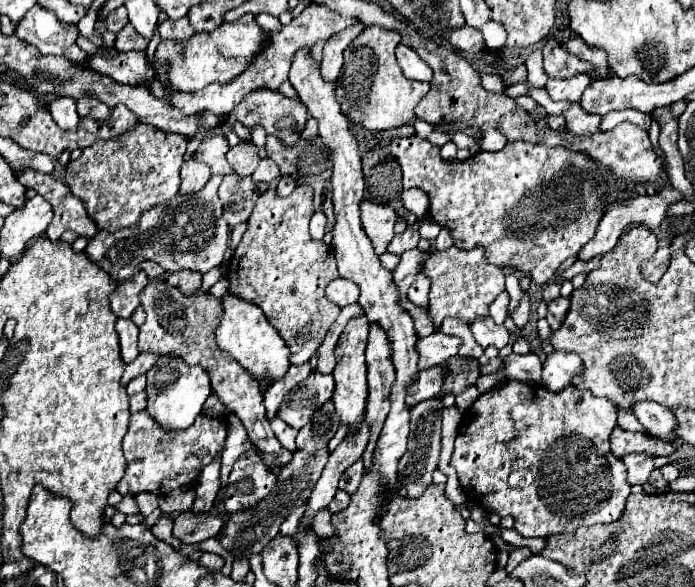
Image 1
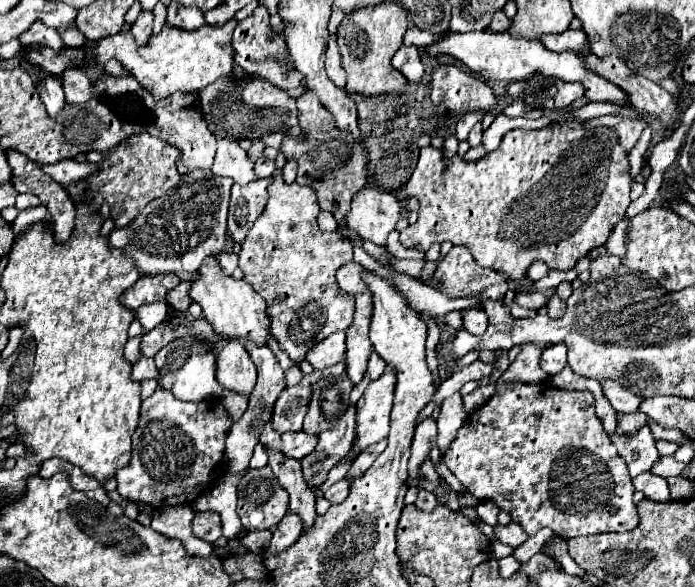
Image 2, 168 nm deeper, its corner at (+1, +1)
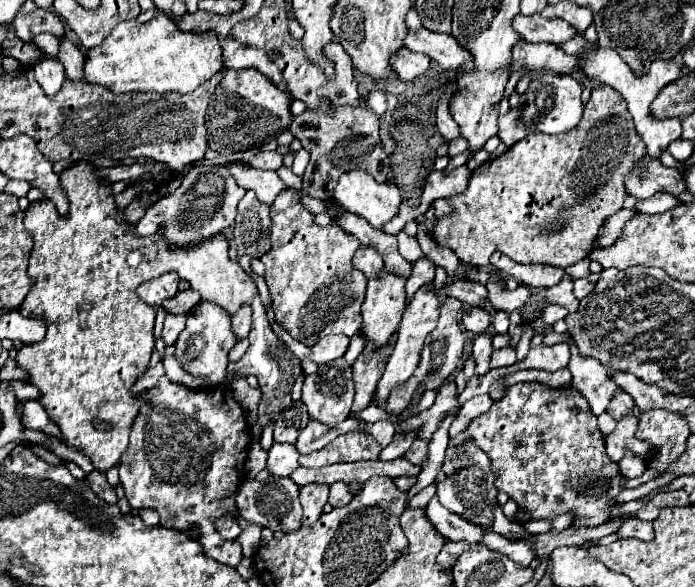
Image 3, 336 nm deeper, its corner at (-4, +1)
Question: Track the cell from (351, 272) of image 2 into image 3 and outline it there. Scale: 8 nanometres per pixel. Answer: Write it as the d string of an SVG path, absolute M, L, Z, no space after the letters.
M360 245L360 249L354 253L352 265L358 267L366 275L366 279L374 277L374 273L380 273L384 269L382 257L368 245Z

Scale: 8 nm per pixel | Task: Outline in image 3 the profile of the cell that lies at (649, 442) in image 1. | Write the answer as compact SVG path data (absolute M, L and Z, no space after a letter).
M618 391L616 395L614 395L614 399L610 401L610 405L608 405L608 411L610 411L610 415L616 419L616 421L620 421L628 411L632 411L634 409L634 399L628 395L628 393L622 393L622 391Z

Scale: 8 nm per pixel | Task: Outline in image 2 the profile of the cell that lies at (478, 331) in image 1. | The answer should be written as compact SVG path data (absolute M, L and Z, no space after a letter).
M483 309L463 311L463 327L465 327L471 335L481 335L481 333L485 333L487 325L489 325L489 321L487 321Z

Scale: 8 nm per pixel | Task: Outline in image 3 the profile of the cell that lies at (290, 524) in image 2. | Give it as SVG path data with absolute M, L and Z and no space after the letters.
M304 485L300 489L300 505L304 511L302 527L310 527L320 519L326 501L328 501L328 485Z

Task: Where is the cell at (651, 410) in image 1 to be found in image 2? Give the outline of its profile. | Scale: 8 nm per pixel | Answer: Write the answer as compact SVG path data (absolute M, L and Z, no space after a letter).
M615 379L601 381L601 389L603 389L603 395L609 399L609 403L613 405L615 411L619 411L619 413L635 413L635 411L639 411L641 397L629 393L619 381L615 381Z

